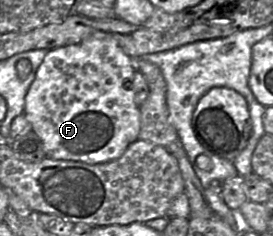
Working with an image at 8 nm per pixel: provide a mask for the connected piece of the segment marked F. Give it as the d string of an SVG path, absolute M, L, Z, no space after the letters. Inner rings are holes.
M88 38L78 44L48 50L26 94L23 112L28 122L32 125L32 131L41 139L47 158L52 160L76 161L89 165L102 164L119 159L128 147L138 140L140 131L140 109L135 103L132 83L135 72L134 59L122 50L115 40L110 38Z

